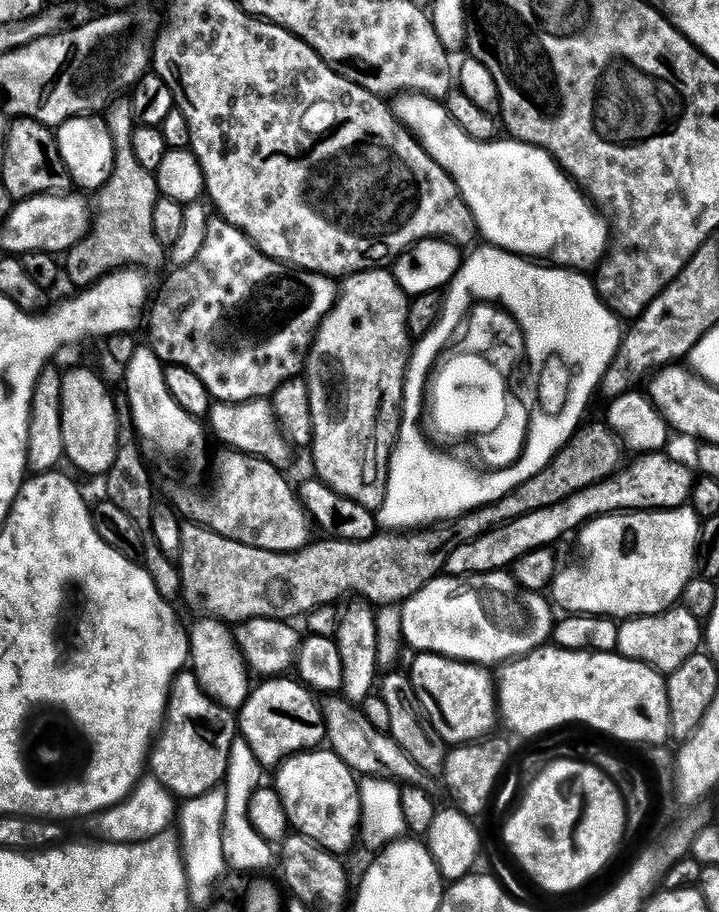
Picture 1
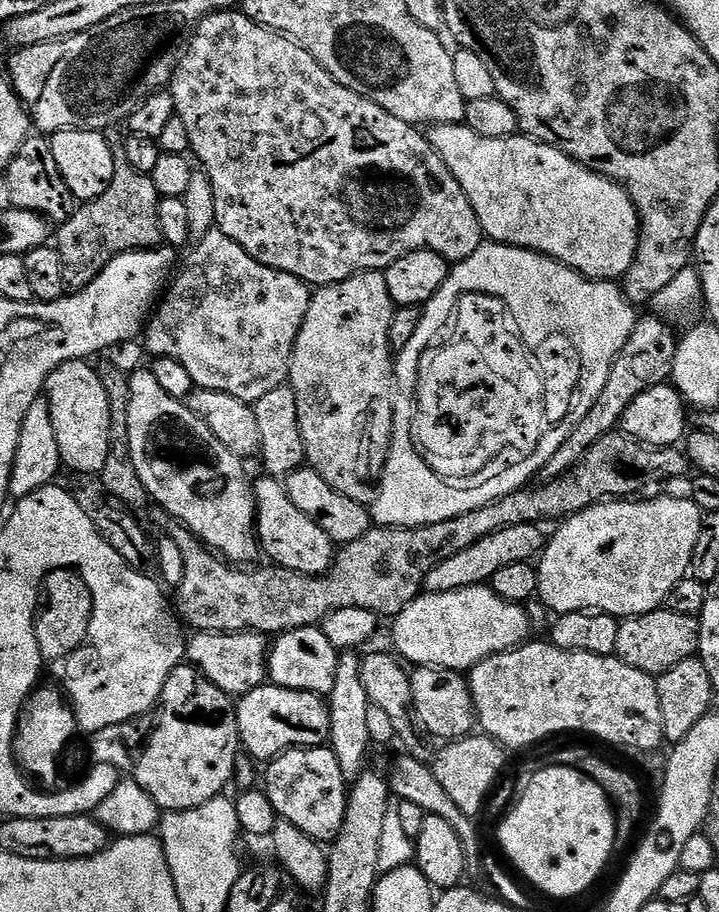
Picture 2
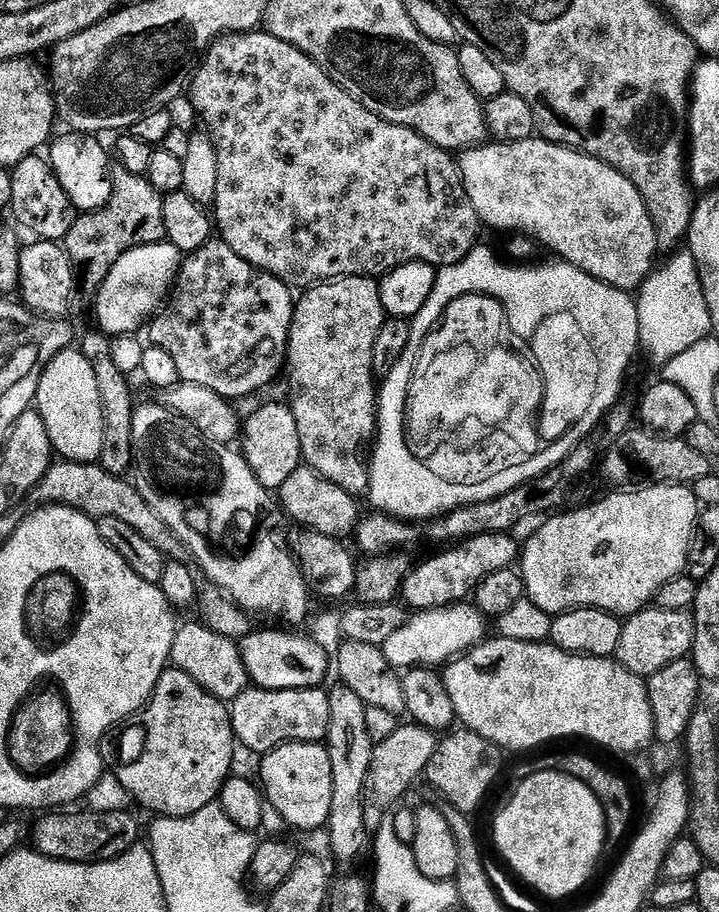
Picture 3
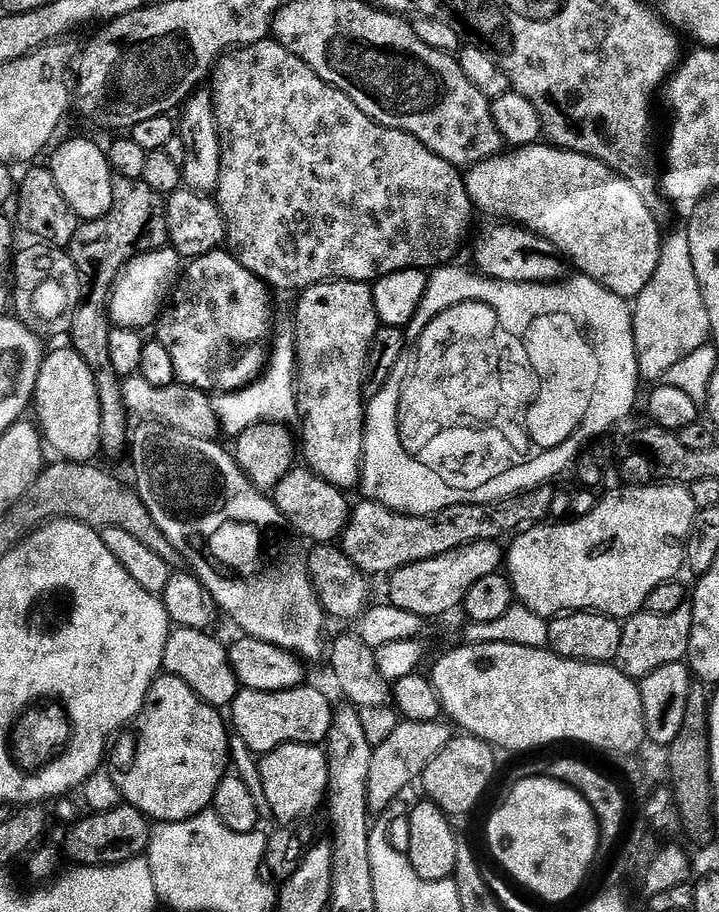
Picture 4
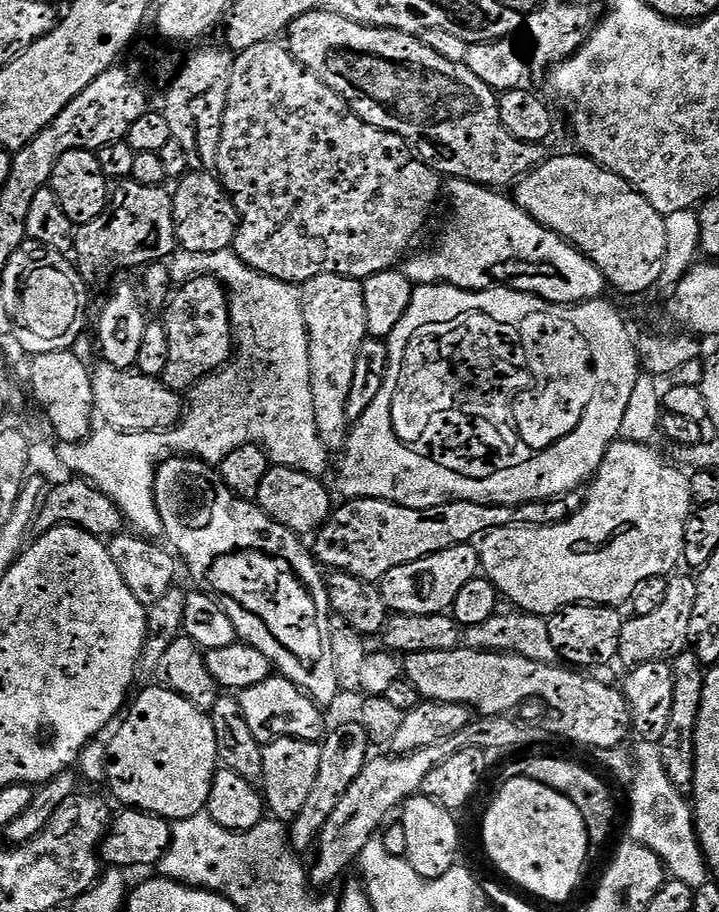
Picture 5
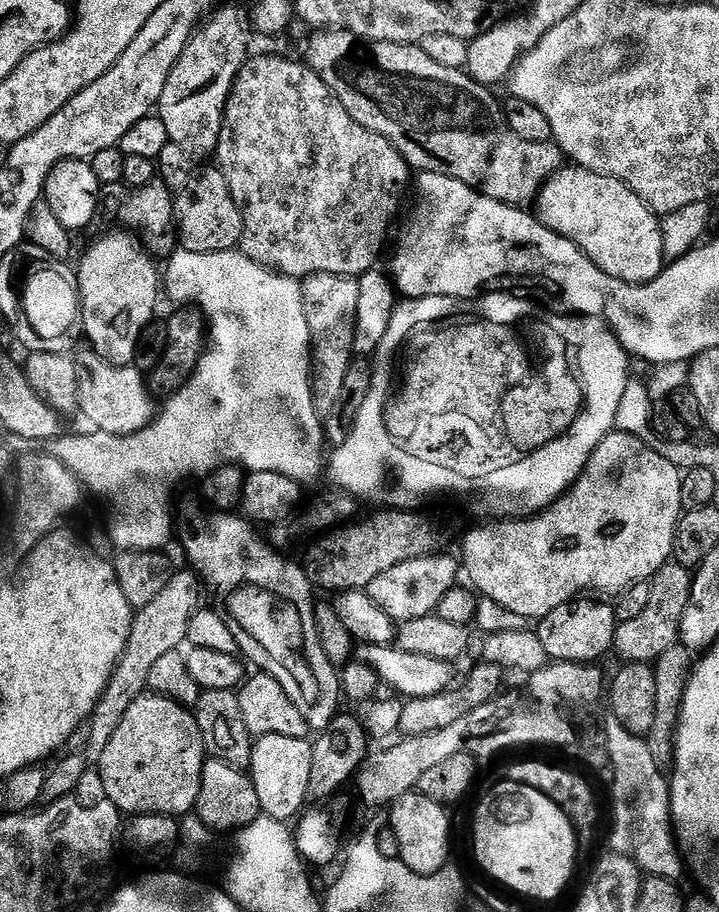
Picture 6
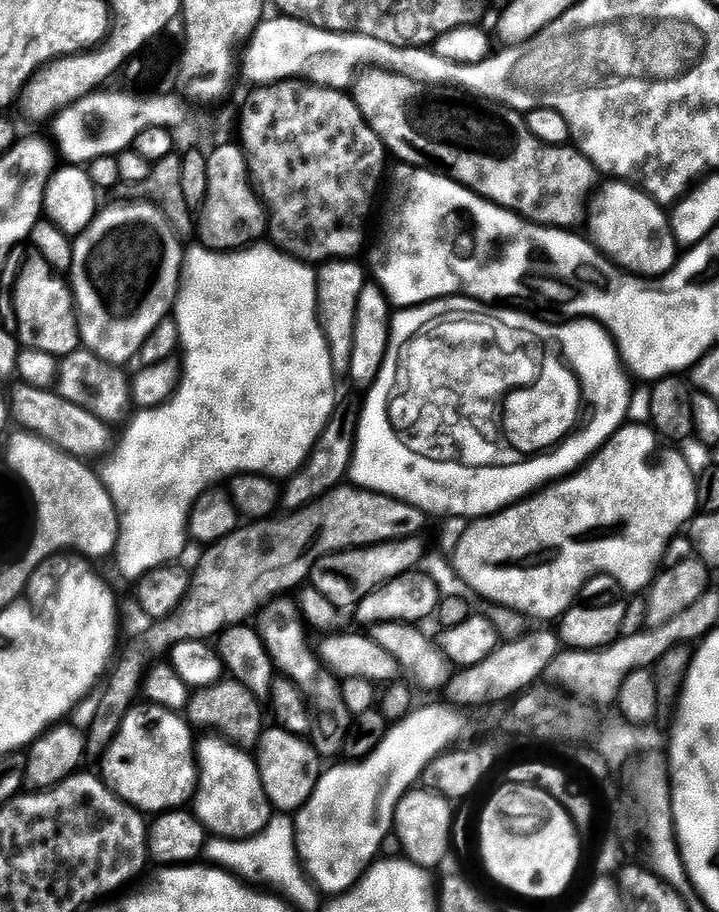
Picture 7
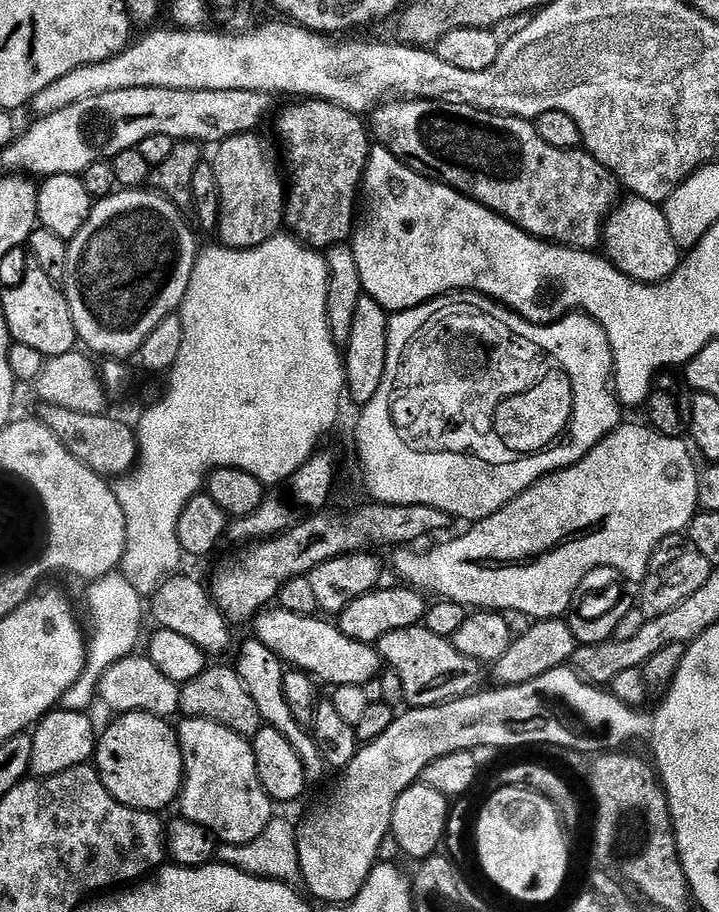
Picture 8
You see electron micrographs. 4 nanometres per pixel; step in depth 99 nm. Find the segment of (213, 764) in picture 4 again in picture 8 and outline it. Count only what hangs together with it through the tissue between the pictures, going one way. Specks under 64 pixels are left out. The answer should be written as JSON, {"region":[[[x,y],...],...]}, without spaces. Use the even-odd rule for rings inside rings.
{"region":[[[126,712],[115,717],[116,720],[108,729],[101,731],[99,733],[96,742],[96,754],[94,757],[94,767],[96,773],[100,776],[100,780],[106,786],[106,790],[117,800],[120,804],[126,805],[128,808],[136,808],[139,812],[154,812],[157,814],[163,813],[163,808],[168,808],[177,803],[180,789],[184,787],[184,749],[180,746],[180,737],[178,735],[177,729],[172,728],[167,719],[163,716],[155,716],[154,714],[146,714],[145,712]]]}

